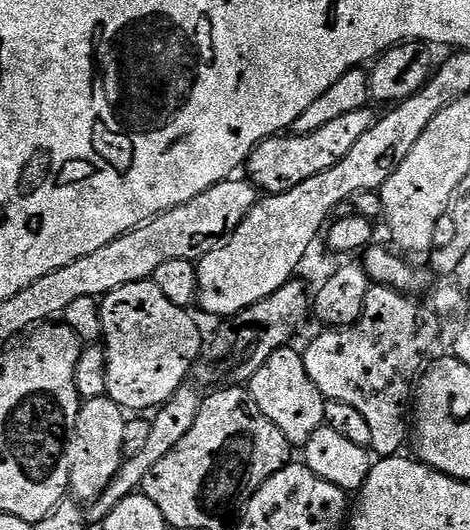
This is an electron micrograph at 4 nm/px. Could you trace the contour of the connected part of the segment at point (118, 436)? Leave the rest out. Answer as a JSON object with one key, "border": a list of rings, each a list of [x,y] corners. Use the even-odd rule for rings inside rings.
{"border":[[[88,397],[79,406],[75,436],[67,444],[67,458],[71,472],[70,494],[80,502],[90,503],[109,487],[109,479],[117,475],[123,466],[125,454],[125,427],[129,420],[128,414],[110,397]]]}

